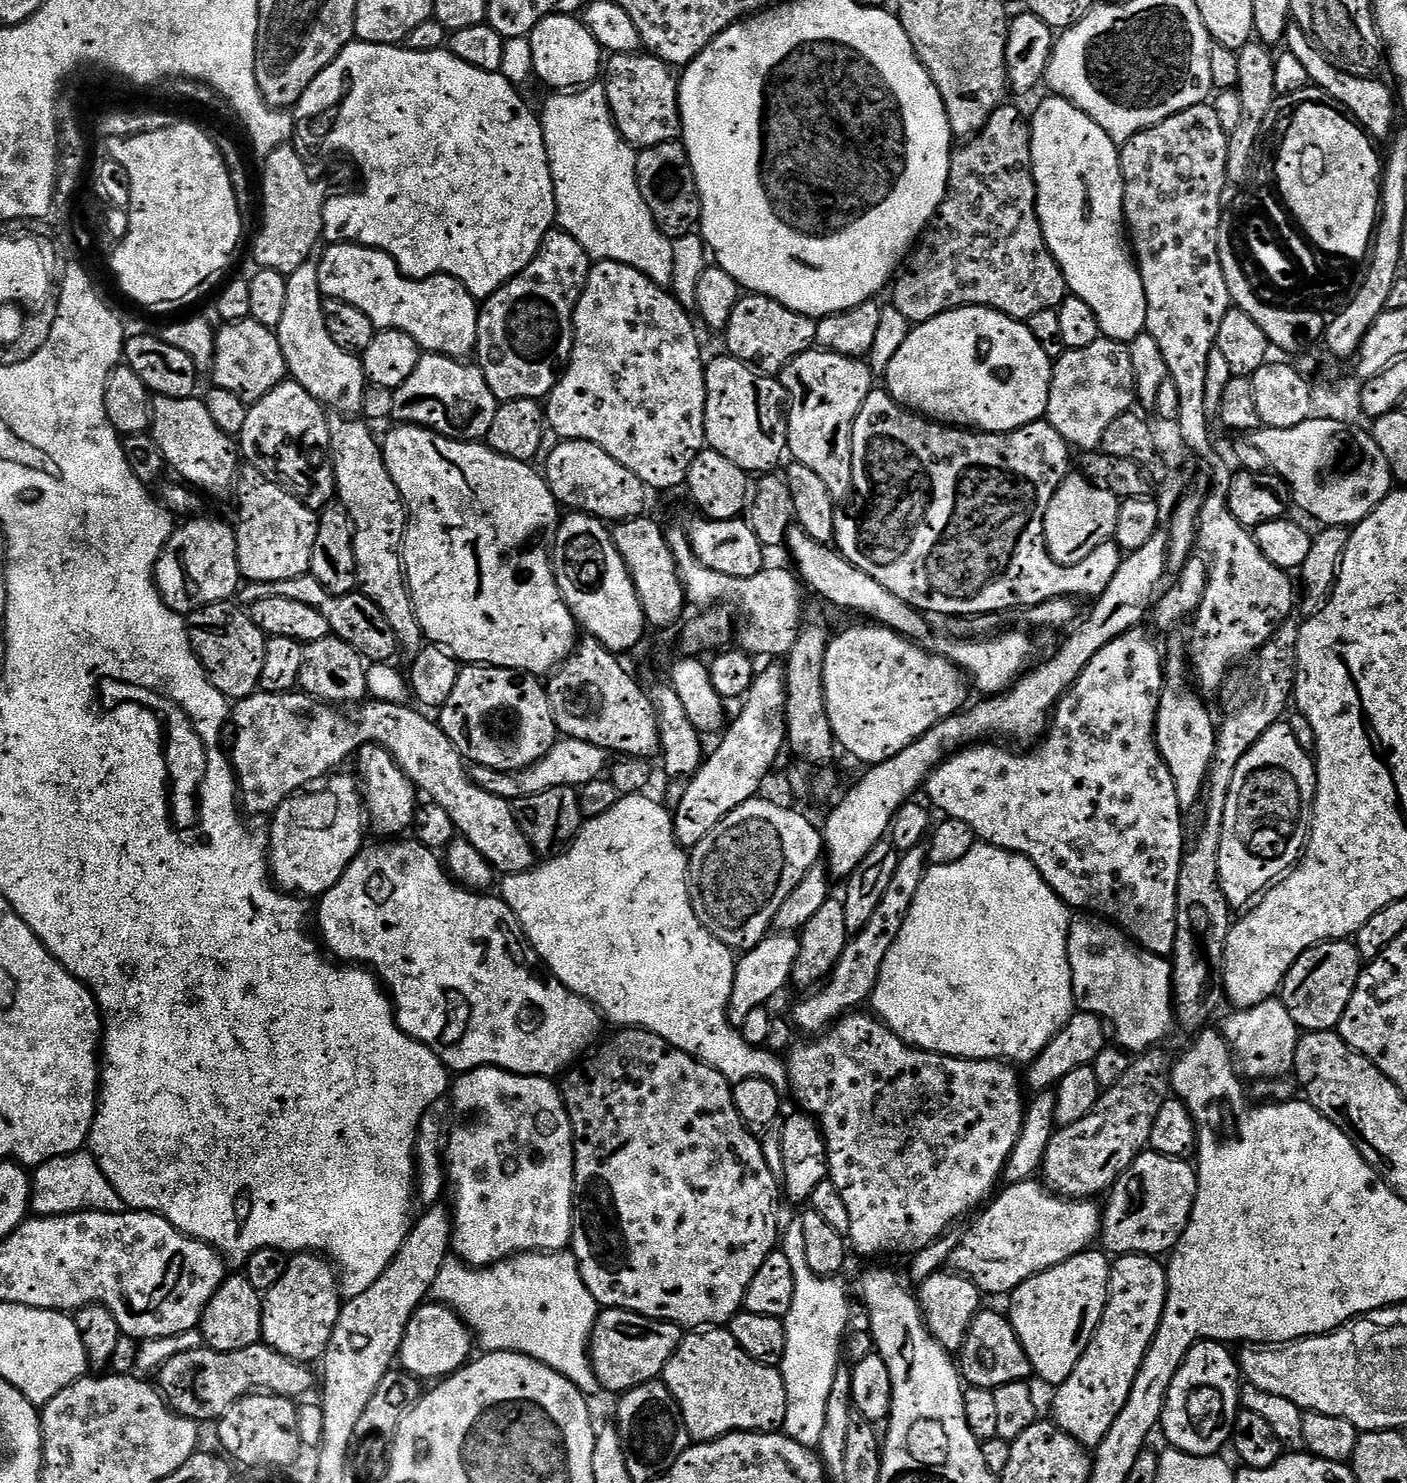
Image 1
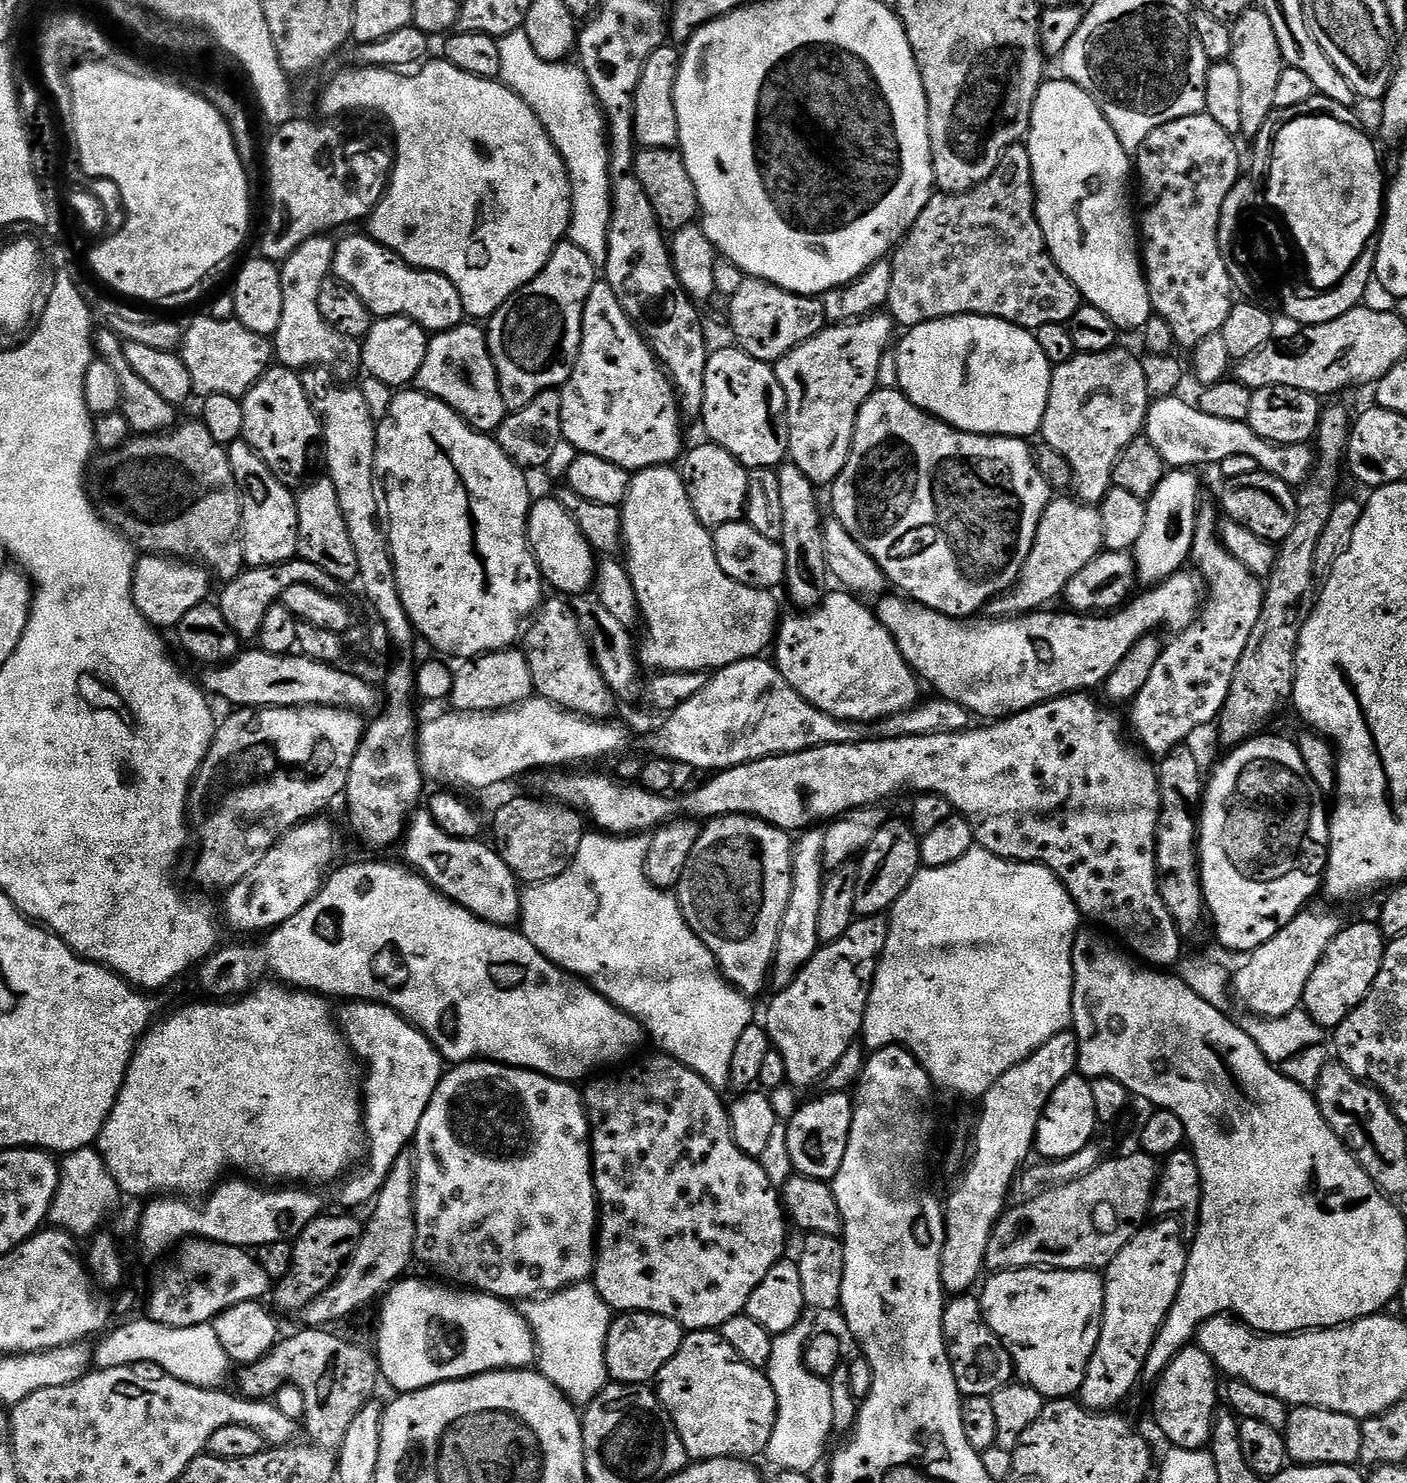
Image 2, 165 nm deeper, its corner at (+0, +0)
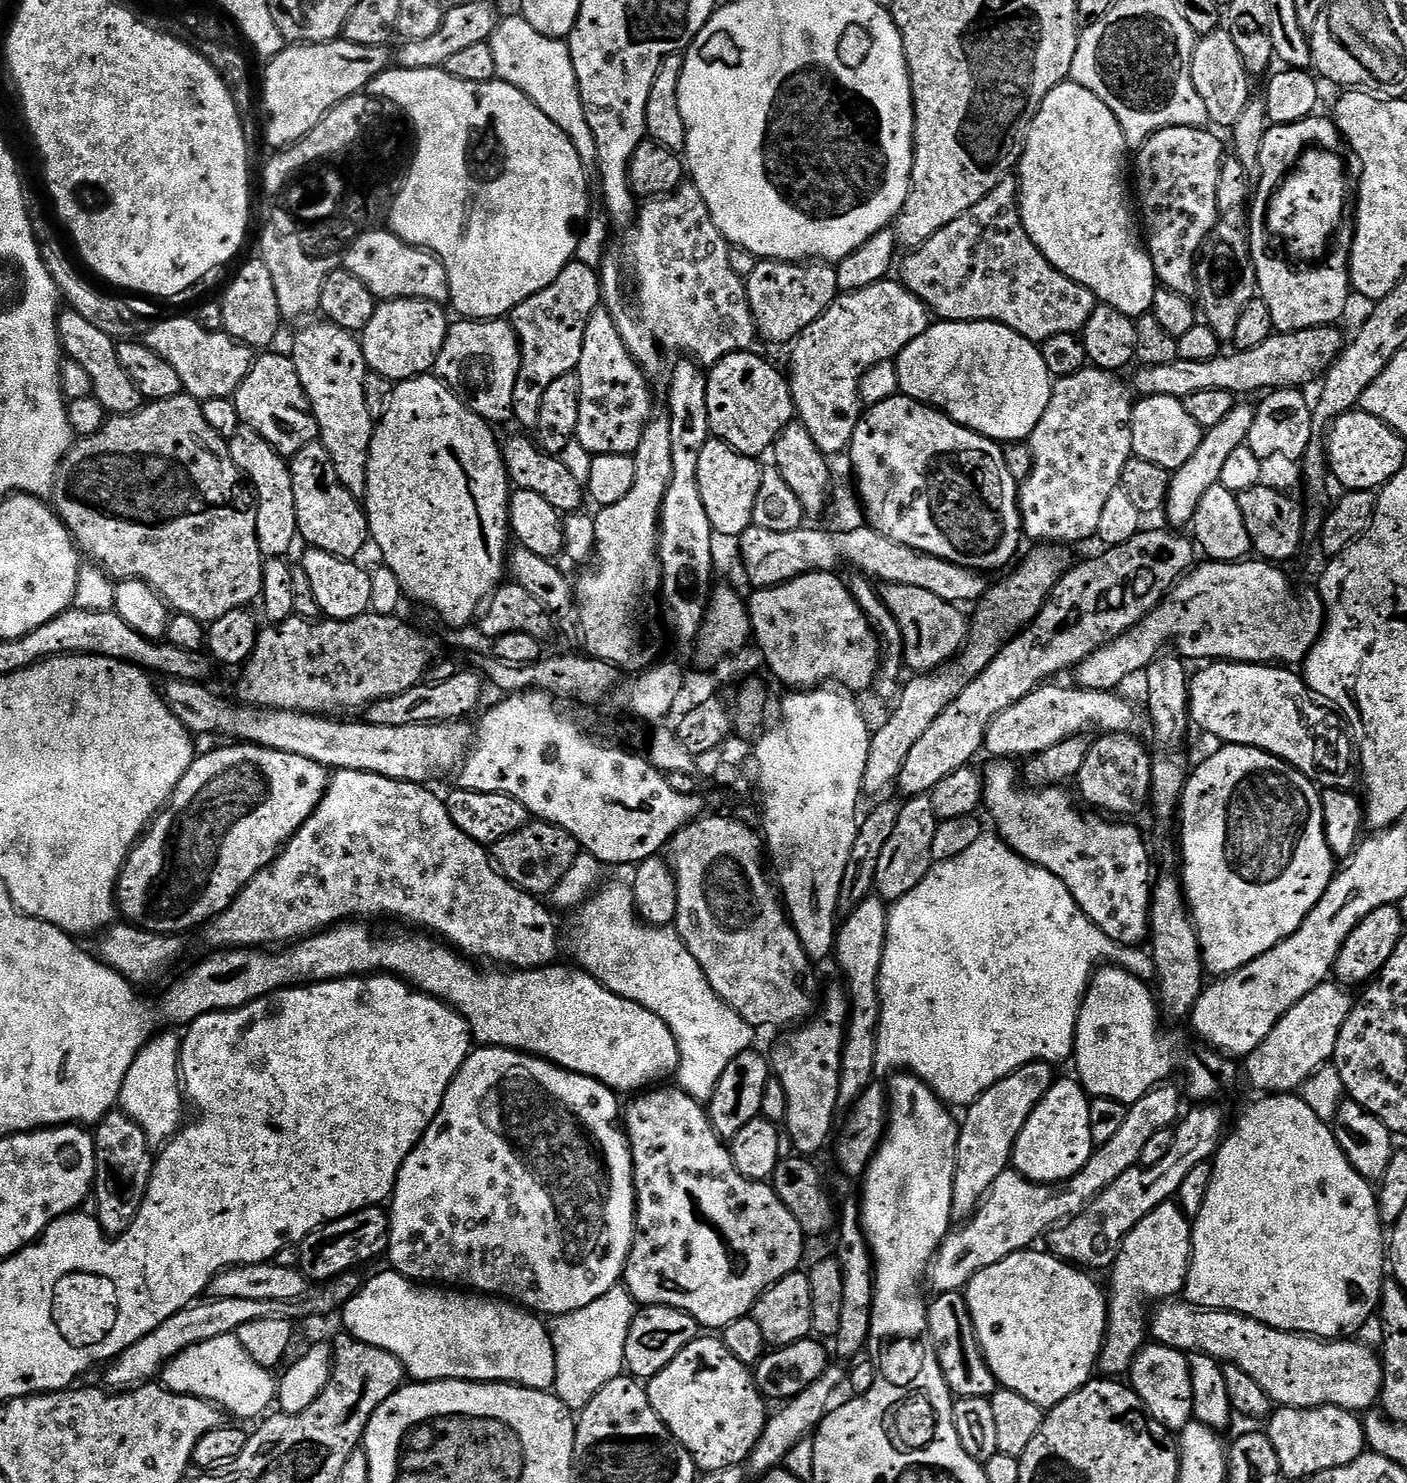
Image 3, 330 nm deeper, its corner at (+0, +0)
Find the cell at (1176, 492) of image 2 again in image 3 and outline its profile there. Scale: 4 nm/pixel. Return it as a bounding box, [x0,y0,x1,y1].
[1166,402,1256,529]

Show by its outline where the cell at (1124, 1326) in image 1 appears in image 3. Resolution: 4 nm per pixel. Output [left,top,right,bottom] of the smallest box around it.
[1098,1203,1192,1378]

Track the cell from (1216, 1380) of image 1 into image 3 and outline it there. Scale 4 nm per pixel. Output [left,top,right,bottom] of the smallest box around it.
[1130,1342,1194,1430]

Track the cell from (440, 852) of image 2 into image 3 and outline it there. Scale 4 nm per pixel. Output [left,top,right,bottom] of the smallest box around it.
[203,770,562,970]

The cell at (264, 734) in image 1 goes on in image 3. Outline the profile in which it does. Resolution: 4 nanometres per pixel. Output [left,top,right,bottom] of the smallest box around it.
[116,742,330,934]

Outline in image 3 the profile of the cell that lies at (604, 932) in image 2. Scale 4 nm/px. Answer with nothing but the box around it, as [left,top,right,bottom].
[566,884,753,1102]

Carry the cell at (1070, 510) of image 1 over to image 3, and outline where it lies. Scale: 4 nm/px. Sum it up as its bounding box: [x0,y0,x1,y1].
[863,544,1074,796]

